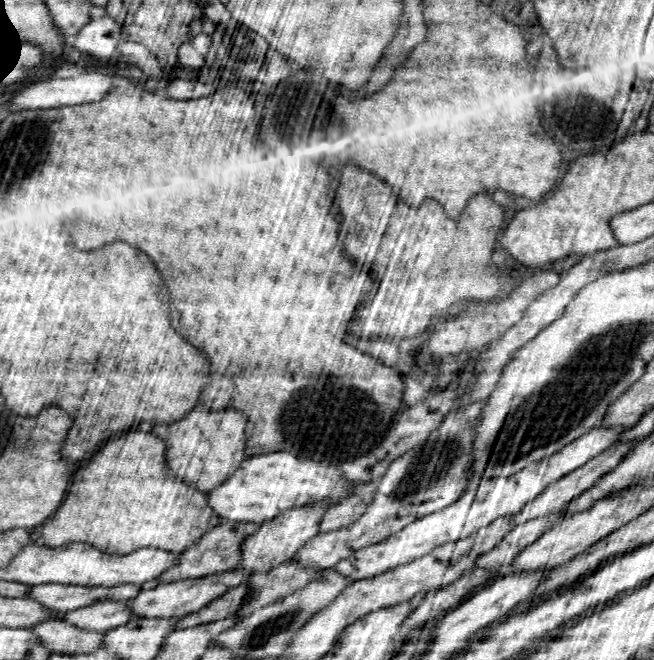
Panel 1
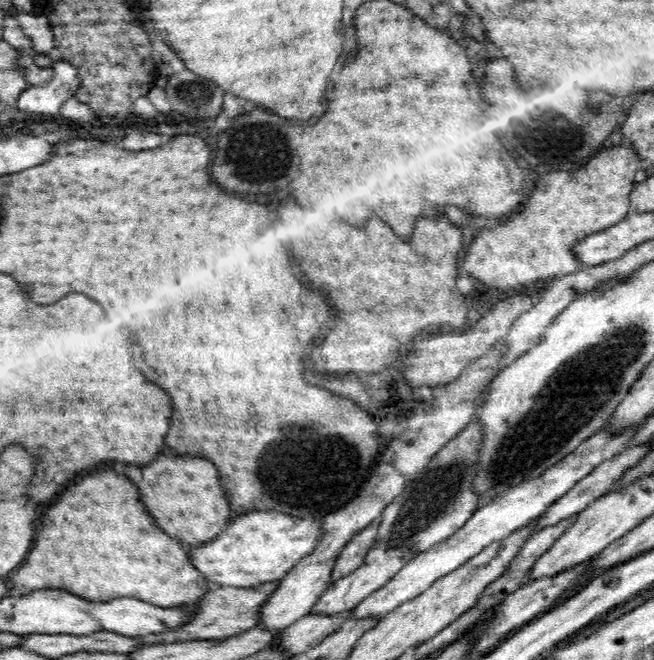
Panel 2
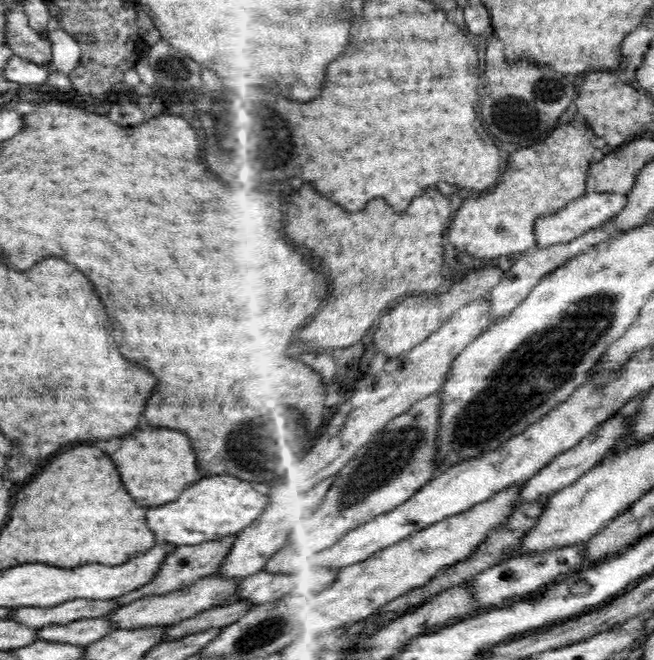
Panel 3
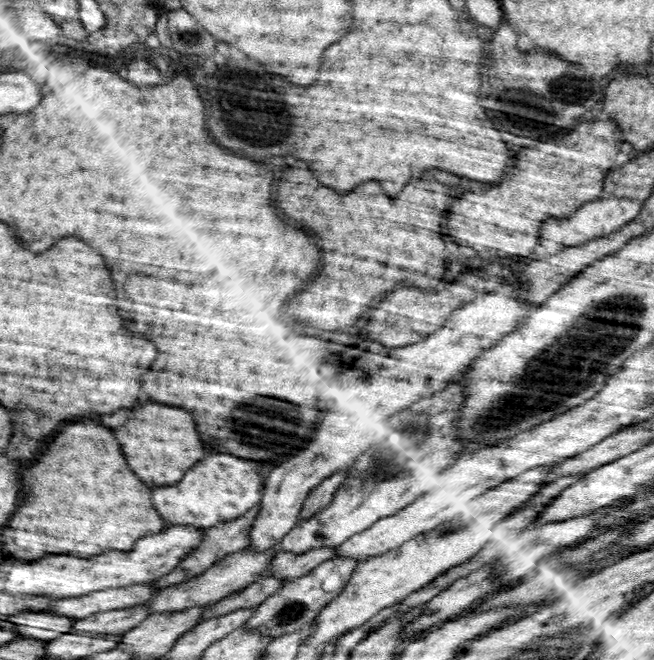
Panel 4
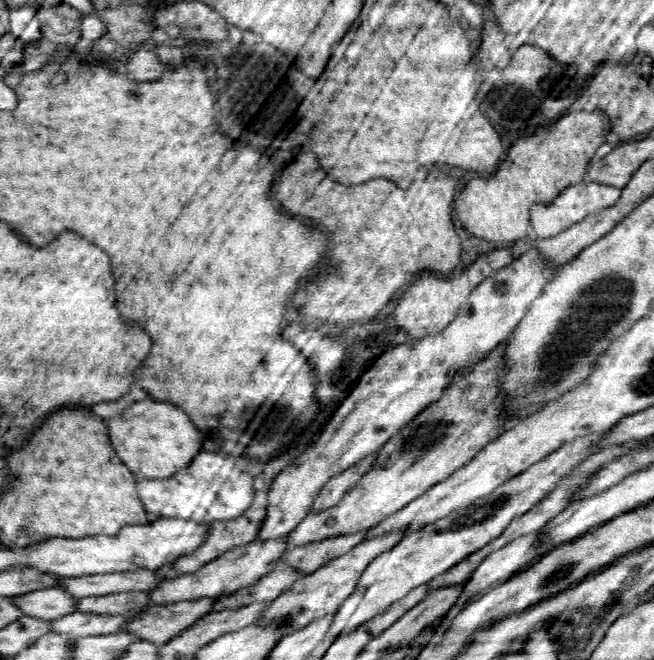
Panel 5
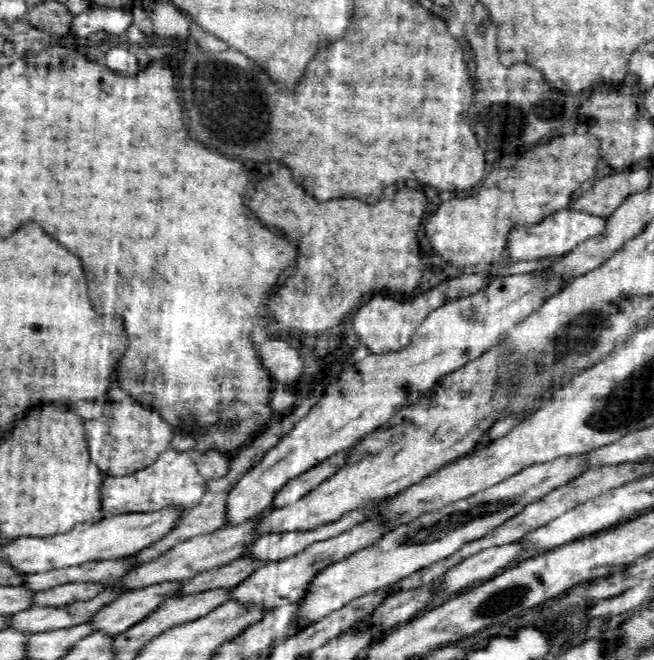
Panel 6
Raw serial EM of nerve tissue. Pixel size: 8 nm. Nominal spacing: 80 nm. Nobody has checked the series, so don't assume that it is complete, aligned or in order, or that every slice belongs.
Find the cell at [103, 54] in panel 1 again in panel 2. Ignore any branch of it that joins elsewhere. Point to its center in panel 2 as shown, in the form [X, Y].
[44, 99]

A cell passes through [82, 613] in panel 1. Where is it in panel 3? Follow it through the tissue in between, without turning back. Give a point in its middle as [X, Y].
[84, 632]

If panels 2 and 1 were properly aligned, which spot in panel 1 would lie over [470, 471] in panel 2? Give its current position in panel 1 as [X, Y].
[482, 437]

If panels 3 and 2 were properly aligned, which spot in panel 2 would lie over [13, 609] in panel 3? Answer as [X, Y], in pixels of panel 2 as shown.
[41, 634]

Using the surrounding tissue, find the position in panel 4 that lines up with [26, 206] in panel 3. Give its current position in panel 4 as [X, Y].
[50, 187]

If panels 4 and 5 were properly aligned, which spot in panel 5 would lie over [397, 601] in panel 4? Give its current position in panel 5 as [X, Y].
[411, 595]

